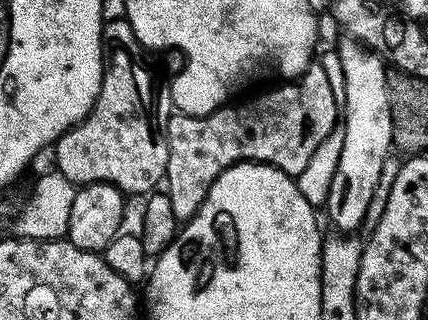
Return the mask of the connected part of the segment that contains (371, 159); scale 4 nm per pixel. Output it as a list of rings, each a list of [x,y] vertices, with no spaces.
[[[345,39],[342,45],[337,45],[335,49],[342,60],[343,79],[343,124],[344,142],[343,151],[340,152],[338,167],[335,169],[331,187],[325,204],[334,227],[341,233],[356,232],[366,215],[366,211],[371,203],[375,201],[380,176],[383,175],[383,163],[391,156],[394,148],[392,133],[391,109],[388,106],[388,77],[389,73],[385,69],[386,62],[374,50],[365,48],[359,42],[352,39]]]

